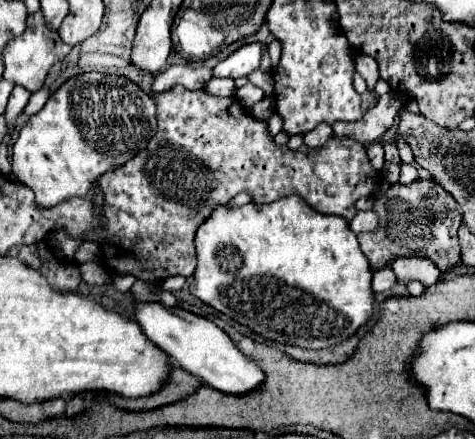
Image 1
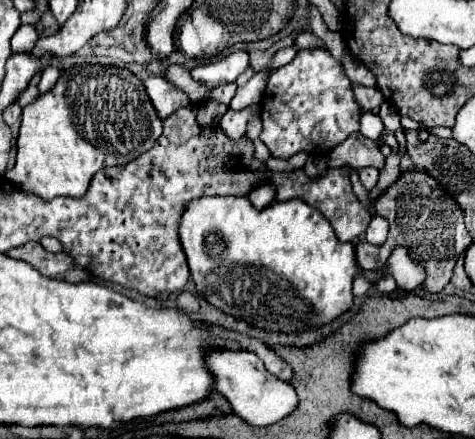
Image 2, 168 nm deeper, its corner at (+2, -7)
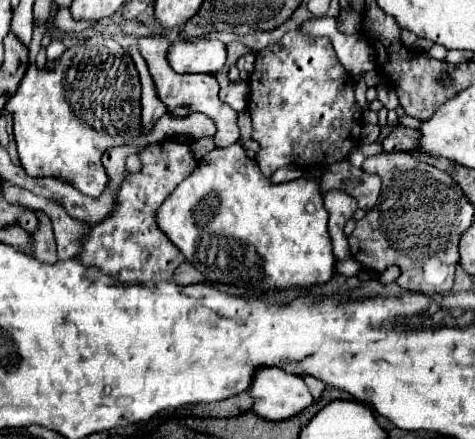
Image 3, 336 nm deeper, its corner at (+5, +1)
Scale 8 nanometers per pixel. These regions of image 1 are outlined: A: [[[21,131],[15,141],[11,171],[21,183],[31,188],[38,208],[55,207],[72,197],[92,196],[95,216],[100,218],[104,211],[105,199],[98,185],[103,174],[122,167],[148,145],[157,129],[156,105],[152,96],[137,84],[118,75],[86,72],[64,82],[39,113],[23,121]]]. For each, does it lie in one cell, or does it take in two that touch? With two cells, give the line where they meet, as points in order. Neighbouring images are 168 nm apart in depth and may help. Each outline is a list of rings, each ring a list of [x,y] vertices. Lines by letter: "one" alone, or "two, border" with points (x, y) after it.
A: one

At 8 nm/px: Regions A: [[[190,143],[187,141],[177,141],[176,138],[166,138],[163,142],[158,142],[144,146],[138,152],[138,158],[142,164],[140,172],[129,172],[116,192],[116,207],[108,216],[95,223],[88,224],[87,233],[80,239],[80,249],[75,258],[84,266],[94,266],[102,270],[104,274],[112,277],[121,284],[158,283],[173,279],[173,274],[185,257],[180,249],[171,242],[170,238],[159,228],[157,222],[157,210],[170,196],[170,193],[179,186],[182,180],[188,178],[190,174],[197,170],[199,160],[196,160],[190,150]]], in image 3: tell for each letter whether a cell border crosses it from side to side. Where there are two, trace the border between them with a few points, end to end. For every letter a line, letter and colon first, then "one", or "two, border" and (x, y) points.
A: one

